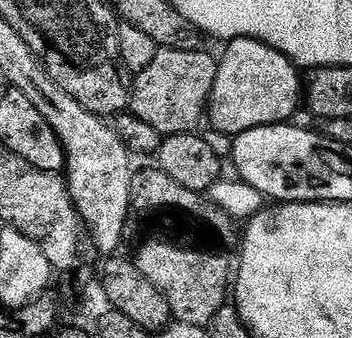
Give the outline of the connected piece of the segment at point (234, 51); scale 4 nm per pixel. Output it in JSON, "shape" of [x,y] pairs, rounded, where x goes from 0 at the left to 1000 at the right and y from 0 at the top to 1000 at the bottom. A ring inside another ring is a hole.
{"shape":[[[679,107],[648,121],[651,145],[625,180],[628,207],[616,225],[614,293],[628,293],[628,343],[662,379],[693,385],[761,367],[793,367],[835,352],[844,317],[861,308],[861,237],[844,204],[847,180],[784,127],[724,107]]]}

